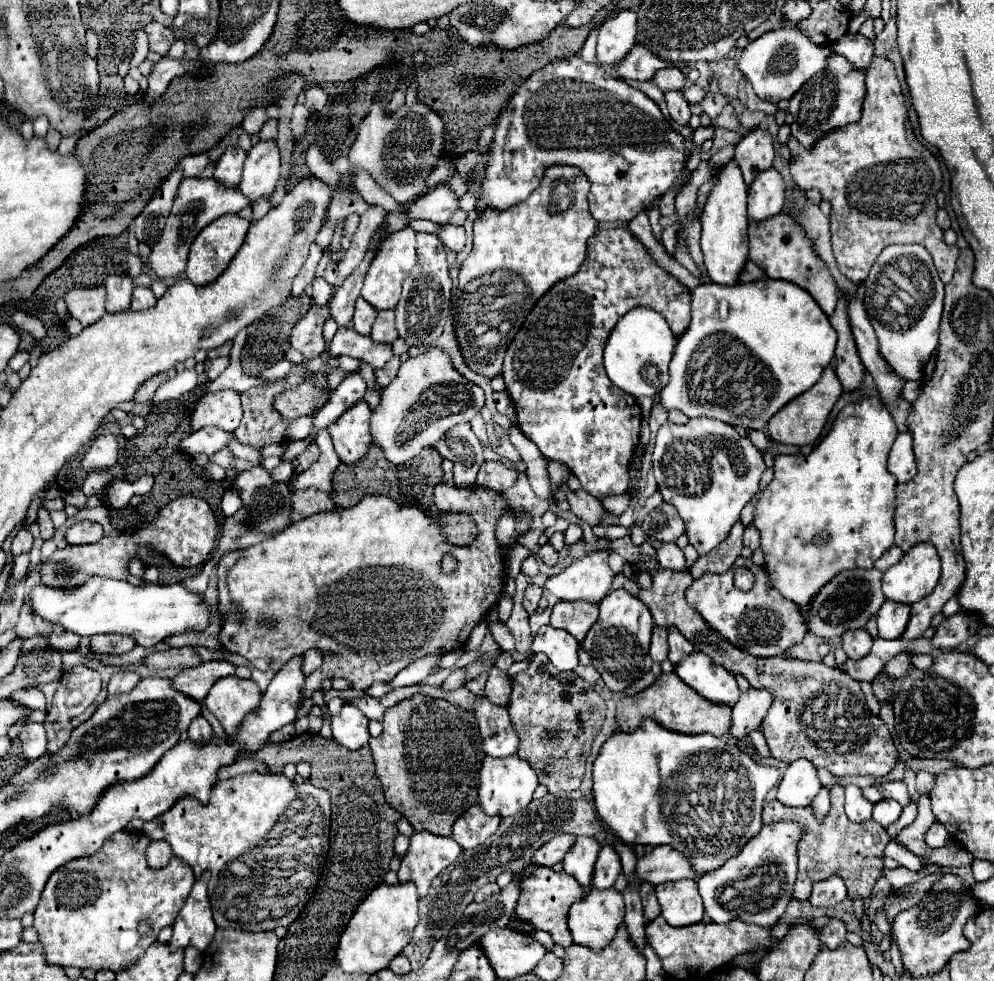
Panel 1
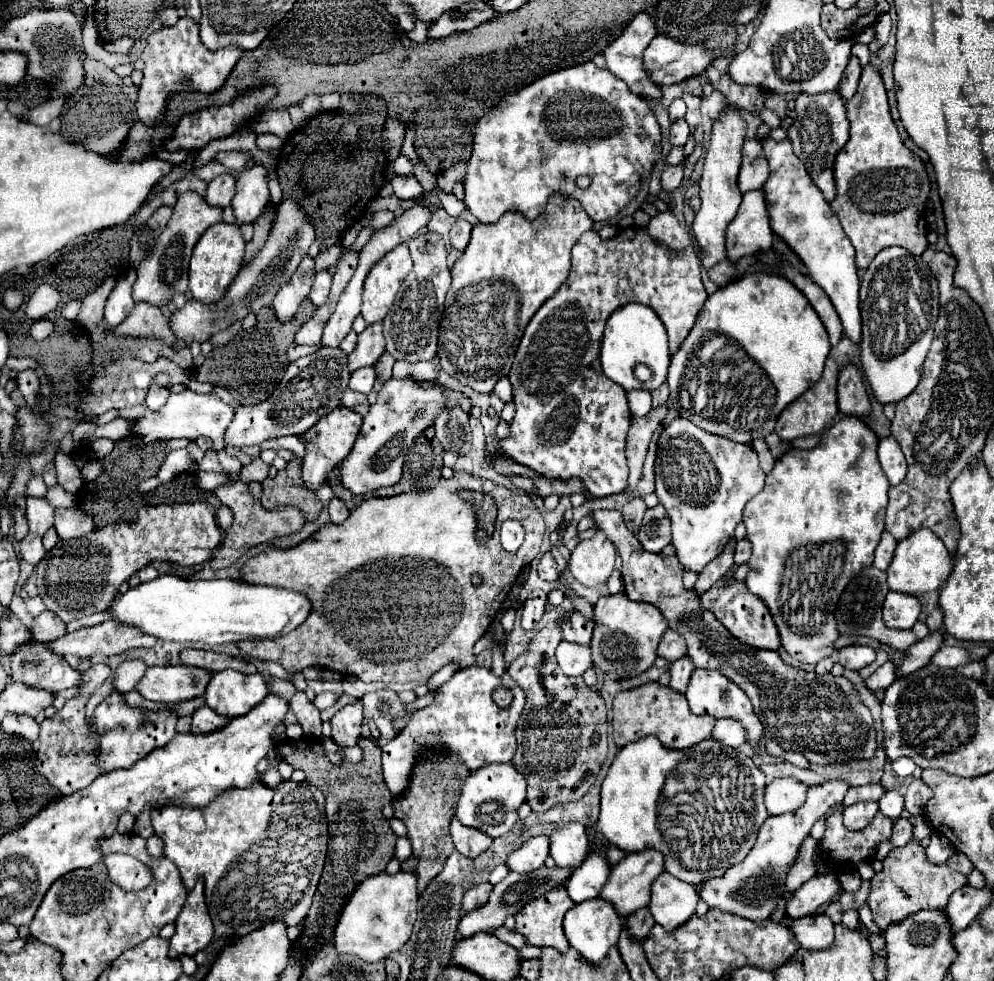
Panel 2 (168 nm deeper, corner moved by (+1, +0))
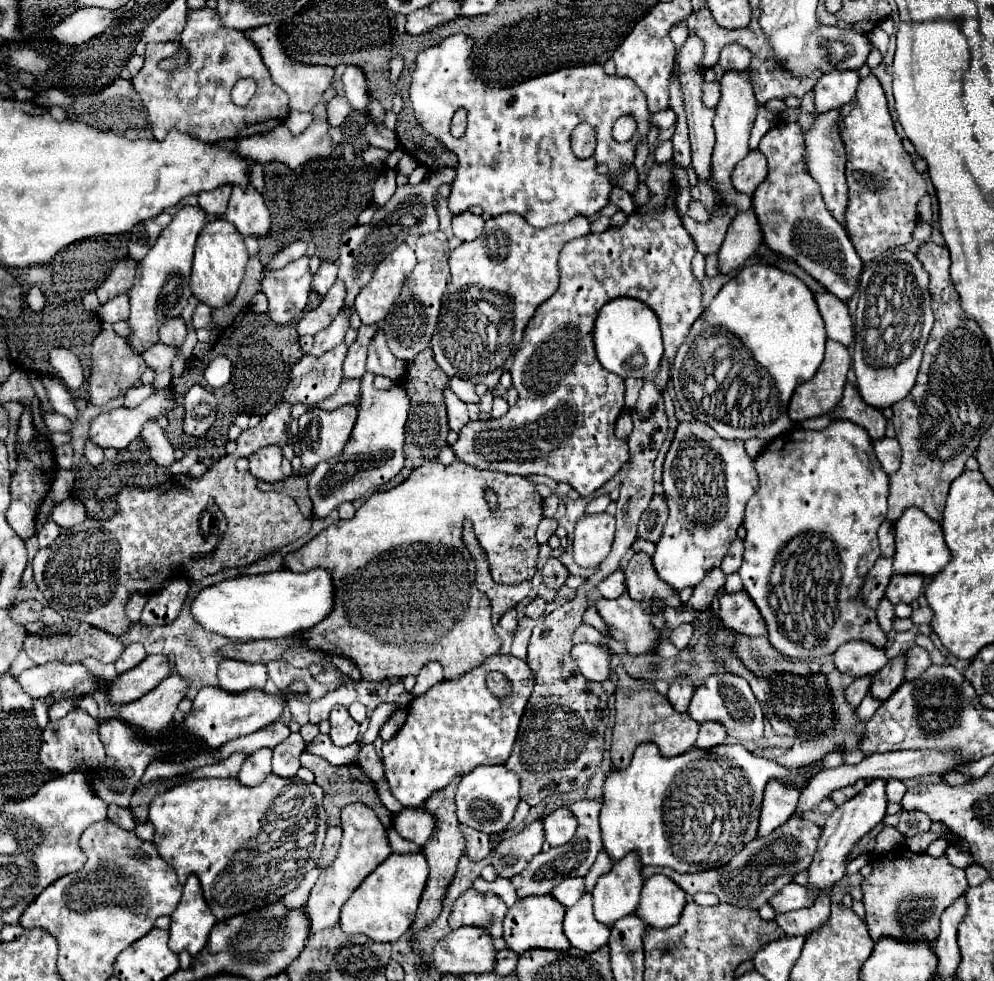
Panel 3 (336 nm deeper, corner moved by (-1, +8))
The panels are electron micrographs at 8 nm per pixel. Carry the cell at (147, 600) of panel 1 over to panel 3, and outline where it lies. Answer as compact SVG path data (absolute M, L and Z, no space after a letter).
M275 570L255 576L235 576L201 588L189 608L201 628L231 640L287 638L303 628L315 626L331 612L333 584L327 570L311 570L305 574Z

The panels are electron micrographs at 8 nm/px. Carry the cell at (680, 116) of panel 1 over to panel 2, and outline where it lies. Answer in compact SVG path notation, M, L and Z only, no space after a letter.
M677 120L671 124L671 136L669 136L669 142L671 146L685 146L689 138L689 126L685 120Z

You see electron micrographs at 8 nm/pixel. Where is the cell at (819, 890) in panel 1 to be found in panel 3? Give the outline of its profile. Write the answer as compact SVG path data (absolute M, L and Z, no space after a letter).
M791 882L787 884L779 894L775 894L769 904L777 910L777 912L791 912L791 910L799 910L809 906L815 900L817 892L815 888L807 886L807 884L797 884Z

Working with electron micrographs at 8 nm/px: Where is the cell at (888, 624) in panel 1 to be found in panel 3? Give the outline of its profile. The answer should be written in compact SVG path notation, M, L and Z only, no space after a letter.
M895 576L891 578L887 586L887 600L897 606L897 604L911 604L919 598L923 588L923 576Z

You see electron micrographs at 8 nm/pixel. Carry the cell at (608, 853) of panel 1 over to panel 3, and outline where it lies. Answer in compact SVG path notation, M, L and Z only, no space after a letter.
M571 876L567 880L563 880L563 884L559 884L559 888L553 888L553 896L565 906L571 908L573 904L577 904L577 900L583 896L585 892L585 878L581 876Z

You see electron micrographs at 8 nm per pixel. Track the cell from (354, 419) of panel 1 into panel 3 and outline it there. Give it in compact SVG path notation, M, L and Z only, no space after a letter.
M343 406L337 410L321 410L321 408L311 408L307 410L297 422L299 422L299 444L301 444L301 462L305 470L313 470L319 462L331 460L341 454L343 446L349 440L349 434L353 430L353 424L357 420L357 408L355 406Z

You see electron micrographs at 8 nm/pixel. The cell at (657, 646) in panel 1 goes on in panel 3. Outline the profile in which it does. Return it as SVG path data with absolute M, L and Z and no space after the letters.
M683 624L683 626L677 626L675 630L671 630L669 642L673 642L679 650L683 650L689 644L691 636L693 636L693 626L691 624Z

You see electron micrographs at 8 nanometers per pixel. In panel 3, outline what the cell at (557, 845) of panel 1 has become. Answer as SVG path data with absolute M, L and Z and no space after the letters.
M537 820L529 826L525 826L513 838L499 844L493 854L493 860L491 860L497 874L503 878L511 878L511 876L523 872L523 868L527 868L529 860L541 852L543 842L545 842L543 822Z

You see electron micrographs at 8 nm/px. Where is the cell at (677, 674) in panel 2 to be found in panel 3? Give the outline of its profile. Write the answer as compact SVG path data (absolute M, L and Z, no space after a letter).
M679 674L671 686L669 686L669 692L667 692L667 698L669 702L679 710L679 712L685 712L687 710L687 704L691 702L691 696L693 696L693 684L689 680L687 674Z

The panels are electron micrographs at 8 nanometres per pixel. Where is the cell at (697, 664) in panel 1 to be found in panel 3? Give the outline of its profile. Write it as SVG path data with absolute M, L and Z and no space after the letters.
M713 674L705 684L697 686L687 712L701 724L707 720L721 722L727 728L727 734L741 742L759 742L763 738L763 710L755 700L747 680L735 674Z

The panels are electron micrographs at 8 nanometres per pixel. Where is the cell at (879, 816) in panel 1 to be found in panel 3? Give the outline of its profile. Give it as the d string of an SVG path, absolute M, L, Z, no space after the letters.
M887 780L887 800L889 802L901 802L905 790L907 788L903 786L903 782L899 782L899 780Z

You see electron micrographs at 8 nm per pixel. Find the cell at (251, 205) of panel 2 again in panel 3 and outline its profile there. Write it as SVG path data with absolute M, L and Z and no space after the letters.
M253 184L247 188L233 186L233 194L229 200L229 208L225 212L225 218L235 224L235 228L247 236L261 236L269 230L269 210L263 202L263 196L255 190Z

